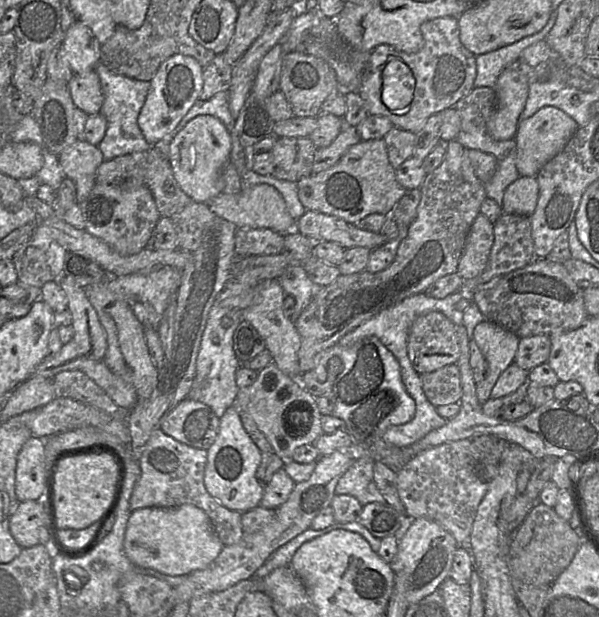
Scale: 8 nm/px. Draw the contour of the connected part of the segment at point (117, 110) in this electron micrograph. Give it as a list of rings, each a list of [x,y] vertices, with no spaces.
[[[101,62],[96,65],[95,71],[100,79],[104,98],[99,113],[107,120],[105,136],[98,144],[98,148],[101,150],[104,159],[109,160],[120,155],[153,148],[154,146],[146,141],[137,123],[139,113],[150,88],[150,82],[116,75]]]

